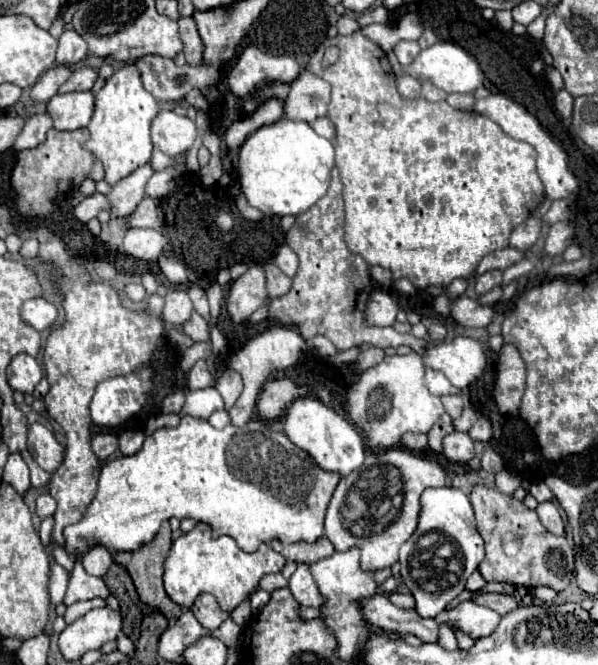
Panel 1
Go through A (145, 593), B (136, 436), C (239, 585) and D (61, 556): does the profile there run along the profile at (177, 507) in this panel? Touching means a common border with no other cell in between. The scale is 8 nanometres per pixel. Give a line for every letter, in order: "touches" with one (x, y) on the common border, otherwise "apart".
A: touches (144, 543)
B: touches (136, 451)
C: touches (231, 537)
D: touches (67, 553)

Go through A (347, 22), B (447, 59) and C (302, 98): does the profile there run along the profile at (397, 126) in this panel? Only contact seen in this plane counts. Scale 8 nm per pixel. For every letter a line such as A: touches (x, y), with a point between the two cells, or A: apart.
A: touches (348, 34)
B: touches (390, 65)
C: touches (327, 83)

